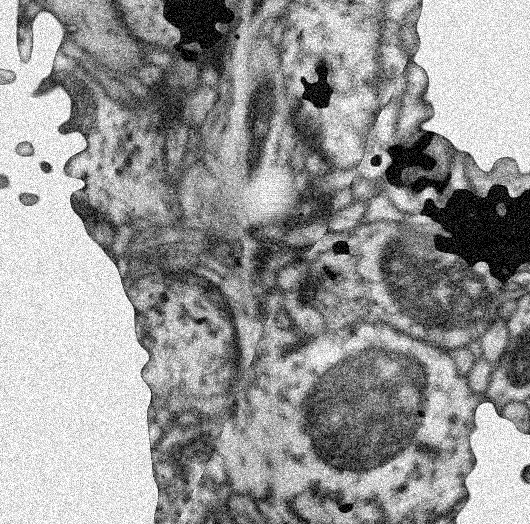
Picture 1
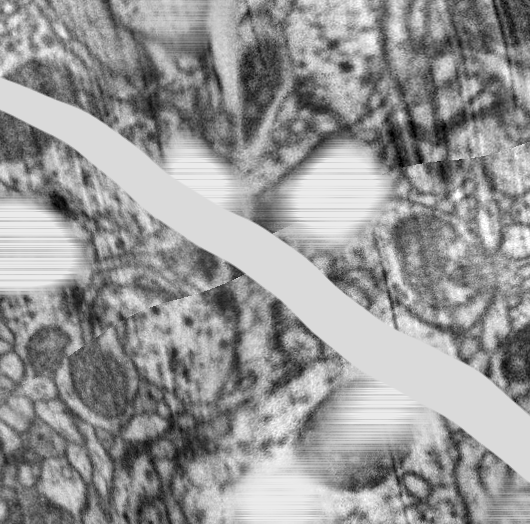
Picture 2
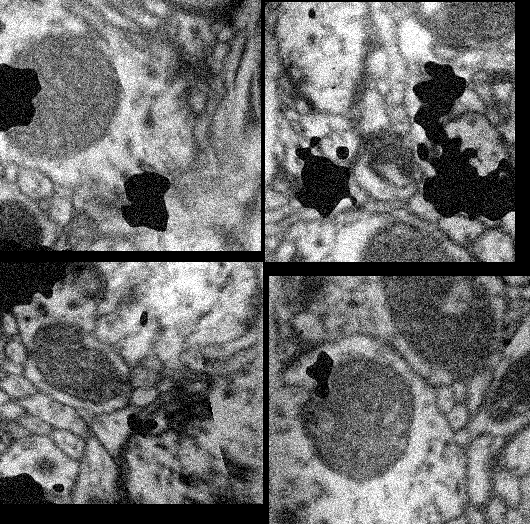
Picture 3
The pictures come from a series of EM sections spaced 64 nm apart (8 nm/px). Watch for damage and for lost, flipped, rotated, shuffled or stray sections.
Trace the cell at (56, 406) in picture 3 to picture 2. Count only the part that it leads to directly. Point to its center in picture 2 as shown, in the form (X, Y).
(57, 415)

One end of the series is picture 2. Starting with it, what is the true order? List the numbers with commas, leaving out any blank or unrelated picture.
2, 1, 3

